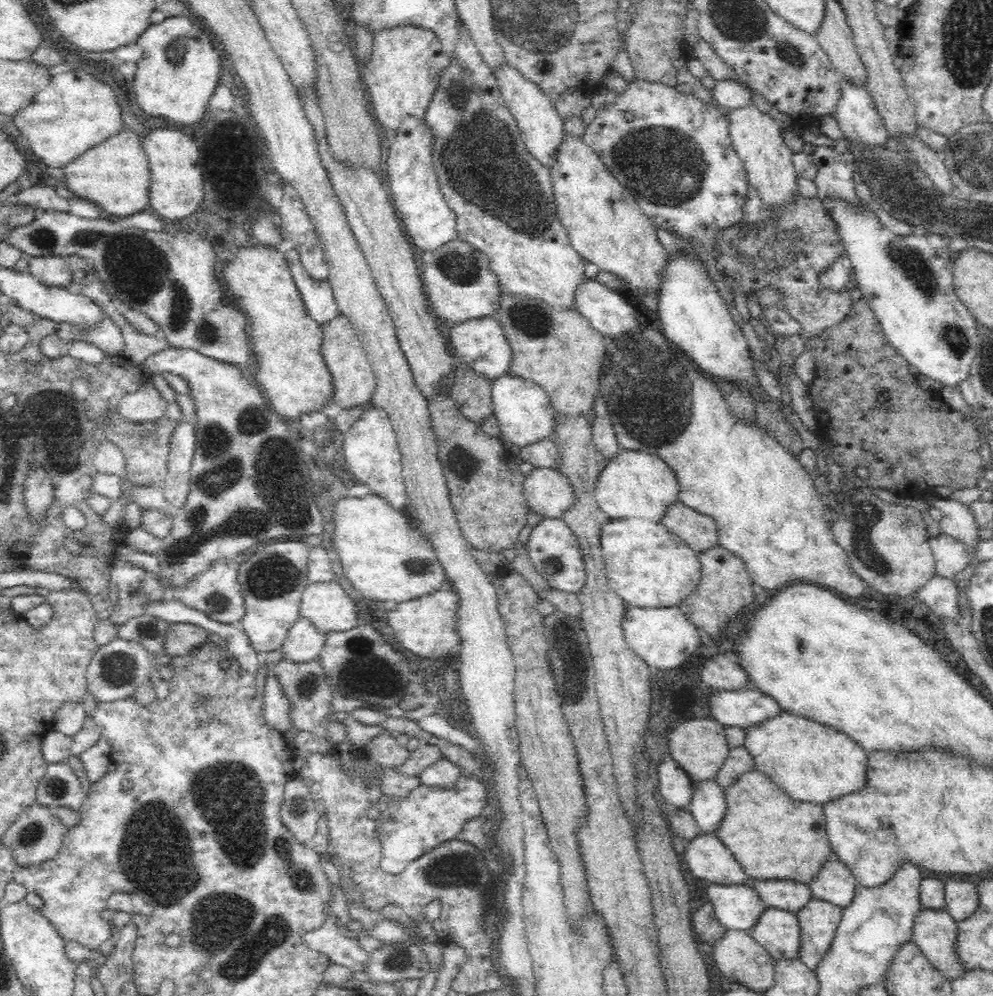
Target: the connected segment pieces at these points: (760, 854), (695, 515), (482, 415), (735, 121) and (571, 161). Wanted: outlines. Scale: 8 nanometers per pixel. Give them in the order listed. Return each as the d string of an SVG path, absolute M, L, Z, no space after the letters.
M748 770L738 774L738 778L724 788L726 798L726 810L720 818L720 824L714 828L714 834L720 838L720 842L728 848L728 852L738 862L740 870L746 876L752 876L756 880L770 880L770 878L786 878L786 880L798 880L808 882L814 872L818 872L820 864L828 860L832 848L828 844L826 834L826 818L822 816L822 804L812 800L796 800L792 798L784 788L774 784L774 780L756 770Z
M680 500L666 504L666 510L662 512L660 520L674 534L678 534L682 540L686 540L696 552L702 548L720 546L714 520L710 516L698 512L696 508L682 504Z
M456 368L454 384L448 396L454 400L456 410L470 422L482 426L492 416L490 410L490 382L488 378L476 376L466 368Z
M748 102L748 104L742 104L742 106L730 106L728 114L724 116L726 118L726 128L728 128L728 136L732 140L732 146L736 150L736 154L740 156L748 176L750 176L750 182L754 182L754 186L760 190L760 196L766 200L766 202L772 202L772 204L786 204L786 198L796 190L796 168L790 160L790 154L794 150L788 148L788 142L778 126L778 122L770 116L770 114L764 114L756 108L754 102Z
M564 130L562 140L554 148L554 152L550 152L550 162L546 164L548 164L548 178L552 180L552 196L560 224L568 232L568 240L572 248L578 252L578 256L626 280L628 290L636 296L656 294L658 270L662 268L662 264L666 264L666 248L660 244L656 226L650 222L650 216L642 212L630 190L614 176L614 172L610 172L602 156L590 144L586 144L584 136Z

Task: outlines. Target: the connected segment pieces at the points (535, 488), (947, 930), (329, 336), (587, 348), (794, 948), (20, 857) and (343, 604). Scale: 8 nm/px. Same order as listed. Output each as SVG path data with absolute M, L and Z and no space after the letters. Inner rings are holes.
M534 468L524 476L524 496L532 512L546 518L560 518L574 502L568 480L556 468Z
M920 906L912 924L912 942L928 956L928 962L948 980L958 980L966 970L956 966L952 942L956 940L956 920L946 910Z
M340 314L336 320L322 326L322 334L324 334L324 340L320 344L320 354L322 354L322 360L324 360L326 370L330 374L330 386L332 386L332 392L330 392L326 402L334 402L344 410L372 402L376 378L374 378L374 372L372 372L368 354L364 352L350 318Z
M500 290L494 320L510 346L510 374L540 384L556 412L564 412L566 416L578 416L578 412L586 416L592 414L598 396L600 360L604 358L604 334L598 332L584 314L576 308L560 308L540 298Z
M772 906L766 908L750 928L750 938L774 956L774 960L798 958L800 926L794 912Z
M34 802L26 812L18 816L18 820L14 820L14 824L2 836L2 842L12 850L18 868L32 868L38 864L46 864L48 860L54 860L58 856L68 830L70 828L66 828L62 820L50 812L48 806Z
M338 580L308 584L300 596L298 618L308 620L318 632L344 632L358 624L356 602Z

